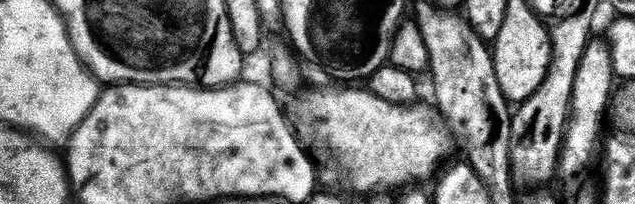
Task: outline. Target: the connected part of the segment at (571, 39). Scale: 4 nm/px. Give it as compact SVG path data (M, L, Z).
M561 19L557 27L550 28L550 39L553 45L552 64L549 67L548 75L543 85L531 96L527 102L520 104L520 107L513 115L513 149L512 167L514 184L516 186L533 187L543 181L556 178L559 159L561 156L564 136L570 119L570 110L573 100L573 89L575 87L576 75L581 59L592 36L591 29L595 25L593 19Z

